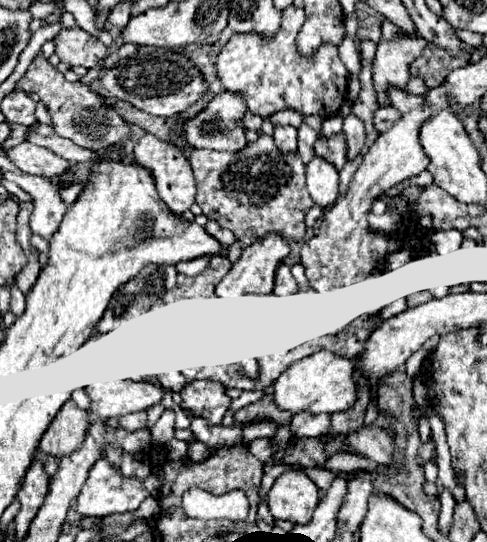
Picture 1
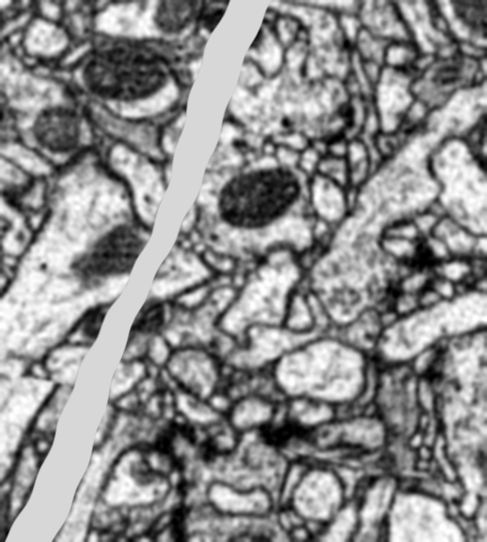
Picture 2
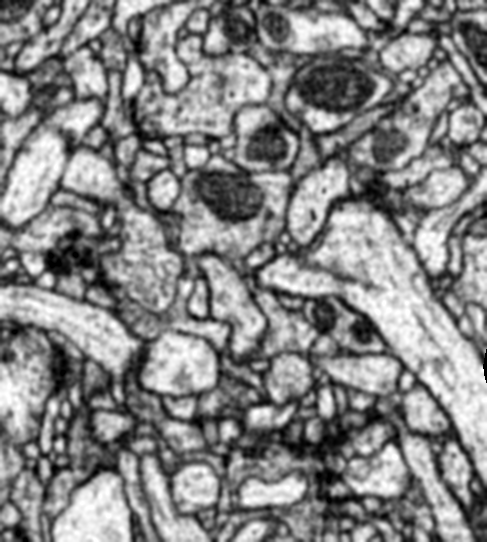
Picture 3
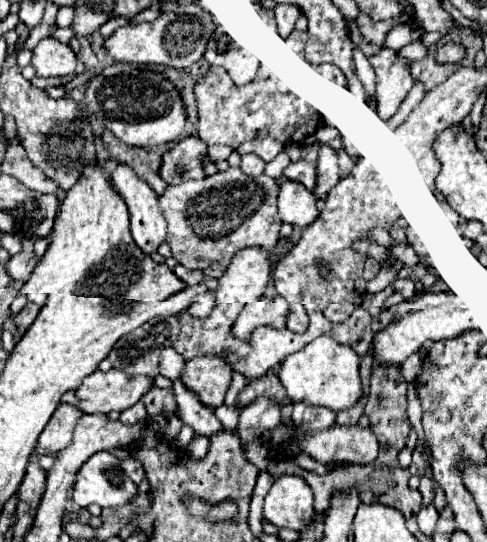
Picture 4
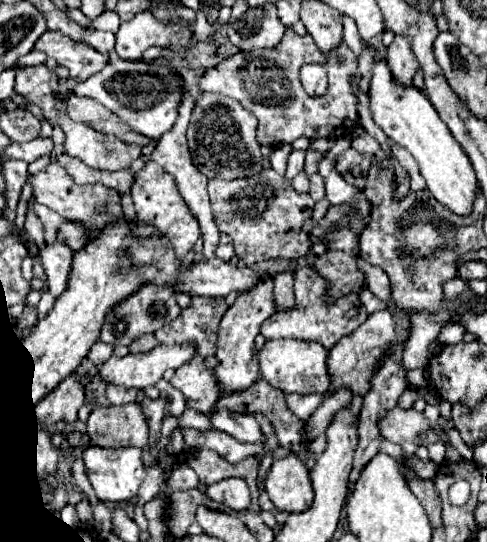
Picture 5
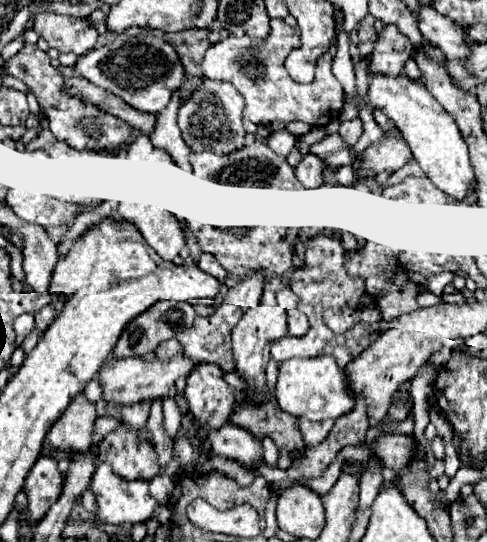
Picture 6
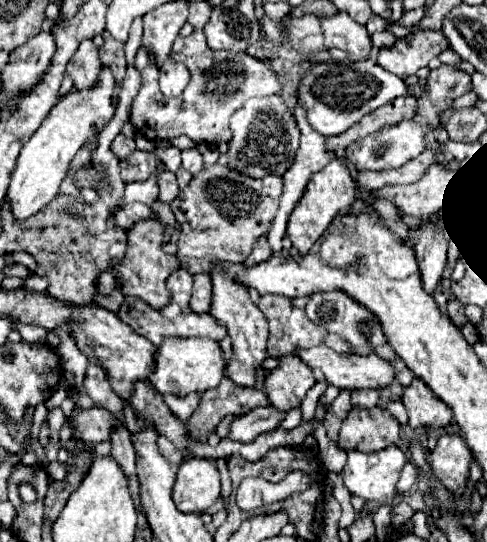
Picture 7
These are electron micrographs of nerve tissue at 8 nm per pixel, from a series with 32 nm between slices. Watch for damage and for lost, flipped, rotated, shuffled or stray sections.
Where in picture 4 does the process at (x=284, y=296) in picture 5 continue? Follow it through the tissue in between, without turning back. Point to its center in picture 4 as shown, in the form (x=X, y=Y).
(x=298, y=322)

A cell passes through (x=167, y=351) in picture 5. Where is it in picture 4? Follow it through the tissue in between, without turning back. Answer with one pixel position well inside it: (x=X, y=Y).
(x=105, y=391)

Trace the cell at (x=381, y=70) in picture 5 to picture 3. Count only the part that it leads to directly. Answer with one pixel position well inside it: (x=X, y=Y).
(x=42, y=158)

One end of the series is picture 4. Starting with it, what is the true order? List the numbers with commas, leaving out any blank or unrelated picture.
4, 2, 1, 3, 6, 7, 5

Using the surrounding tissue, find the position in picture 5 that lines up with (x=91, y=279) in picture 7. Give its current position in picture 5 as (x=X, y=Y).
(x=395, y=279)

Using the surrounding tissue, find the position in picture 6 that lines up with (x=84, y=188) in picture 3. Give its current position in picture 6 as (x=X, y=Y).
(x=392, y=166)

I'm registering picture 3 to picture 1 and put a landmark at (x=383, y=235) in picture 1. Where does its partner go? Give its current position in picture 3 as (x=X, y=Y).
(x=100, y=250)

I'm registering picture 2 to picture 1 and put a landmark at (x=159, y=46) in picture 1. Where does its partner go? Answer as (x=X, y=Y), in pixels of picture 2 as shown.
(x=123, y=39)

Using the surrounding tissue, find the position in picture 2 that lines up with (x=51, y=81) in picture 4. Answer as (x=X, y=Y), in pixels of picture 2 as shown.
(x=44, y=59)

